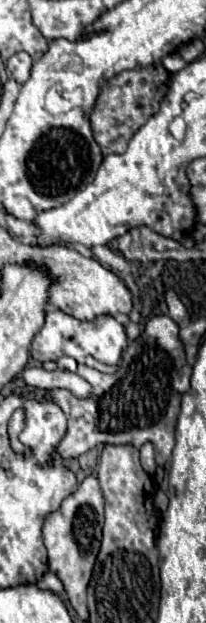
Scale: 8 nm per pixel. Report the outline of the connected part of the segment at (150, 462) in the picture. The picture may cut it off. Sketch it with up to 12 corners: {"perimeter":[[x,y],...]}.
{"perimeter":[[154,445],[140,447],[140,461],[146,473],[154,473]]}

